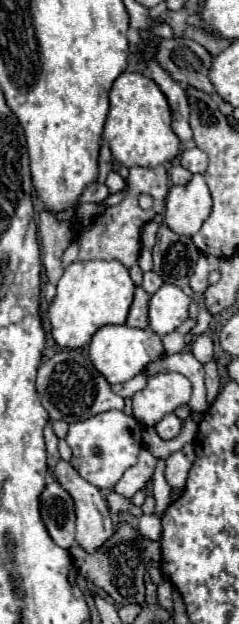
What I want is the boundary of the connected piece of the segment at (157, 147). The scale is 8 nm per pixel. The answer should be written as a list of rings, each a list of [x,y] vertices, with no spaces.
[[[122,72],[110,90],[110,112],[102,132],[116,162],[126,168],[144,166],[154,168],[170,162],[182,148],[178,136],[170,128],[170,106],[164,92],[140,72]]]

